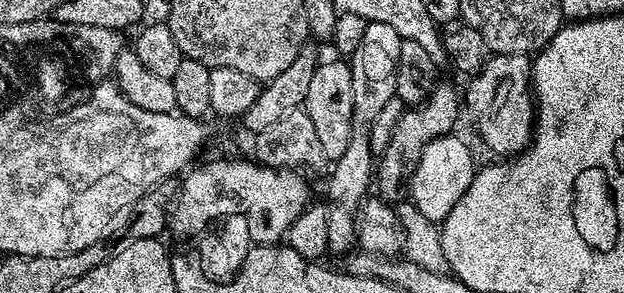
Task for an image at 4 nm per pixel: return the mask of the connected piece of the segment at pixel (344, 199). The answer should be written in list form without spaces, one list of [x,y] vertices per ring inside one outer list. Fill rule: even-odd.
[[[372,20],[365,26],[365,35],[357,50],[349,58],[353,74],[353,130],[349,134],[349,147],[345,154],[333,162],[335,168],[327,180],[327,197],[329,210],[329,242],[330,251],[347,254],[357,244],[357,217],[359,208],[368,199],[367,187],[372,187],[373,173],[377,167],[376,153],[369,146],[369,134],[373,134],[373,122],[377,114],[385,107],[389,98],[393,98],[397,86],[397,58],[401,58],[401,42],[393,26],[385,26],[385,22]]]

